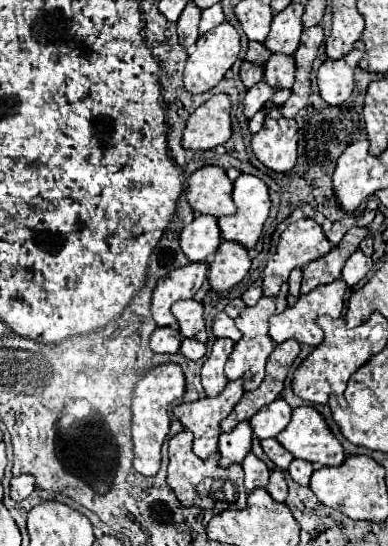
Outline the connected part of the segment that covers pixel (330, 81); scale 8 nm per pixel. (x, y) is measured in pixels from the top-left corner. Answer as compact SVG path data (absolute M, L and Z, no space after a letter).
M353 49L349 55L343 59L327 59L319 71L317 71L317 81L319 81L319 93L329 105L341 105L347 101L353 93L355 81L353 73L359 67L361 57L365 55L363 49Z

